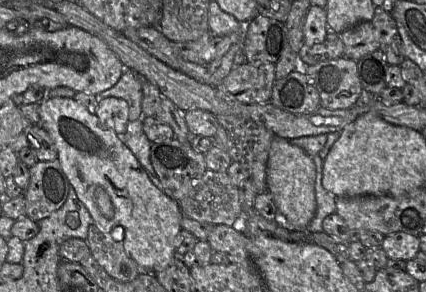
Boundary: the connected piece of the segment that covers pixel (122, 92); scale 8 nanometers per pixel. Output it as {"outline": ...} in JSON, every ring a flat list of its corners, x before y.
{"outline":[[125,68,119,81,111,88,96,94,99,101,106,97,124,99,129,105,129,122,143,118,142,116,142,77,135,71]]}

